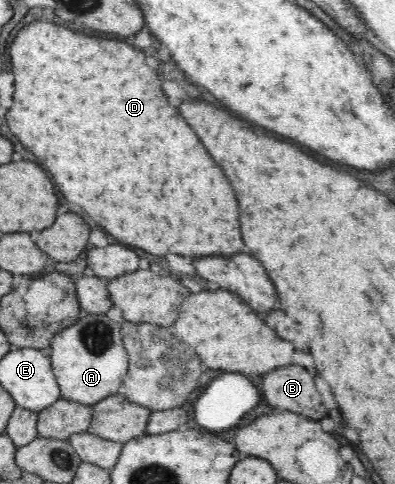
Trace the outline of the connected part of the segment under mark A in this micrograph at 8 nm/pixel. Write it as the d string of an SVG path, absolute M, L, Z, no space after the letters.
M82 312L70 327L54 333L46 348L61 397L92 406L106 396L120 393L129 367L128 350L121 335L122 324L106 315Z

